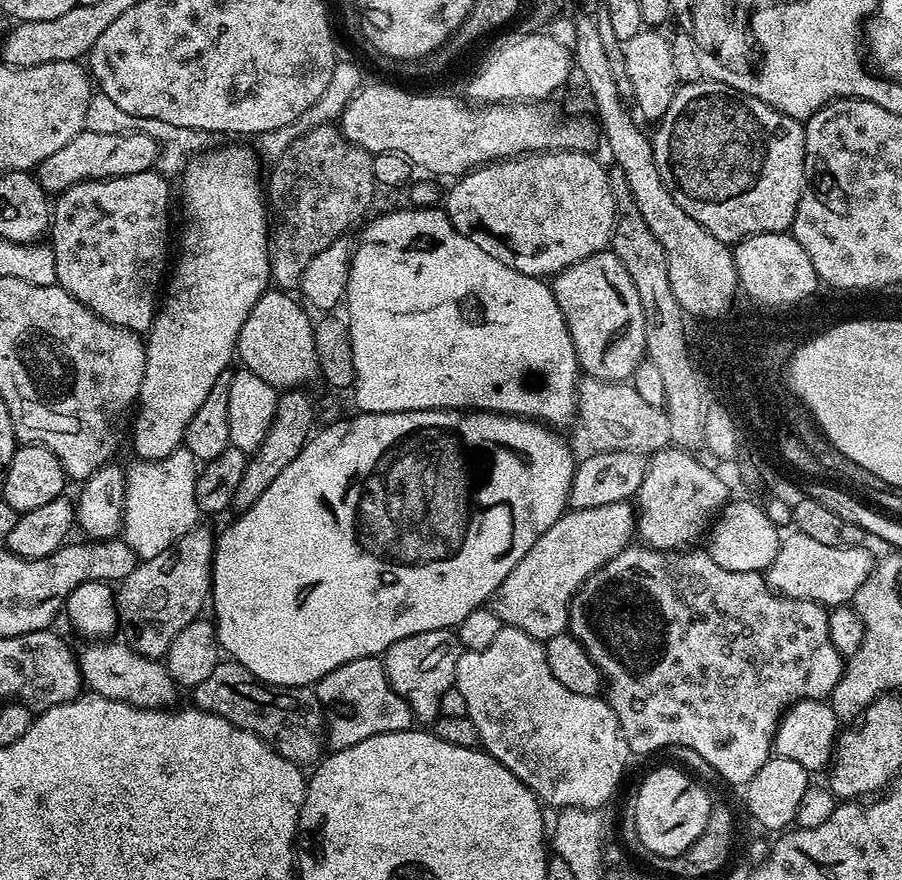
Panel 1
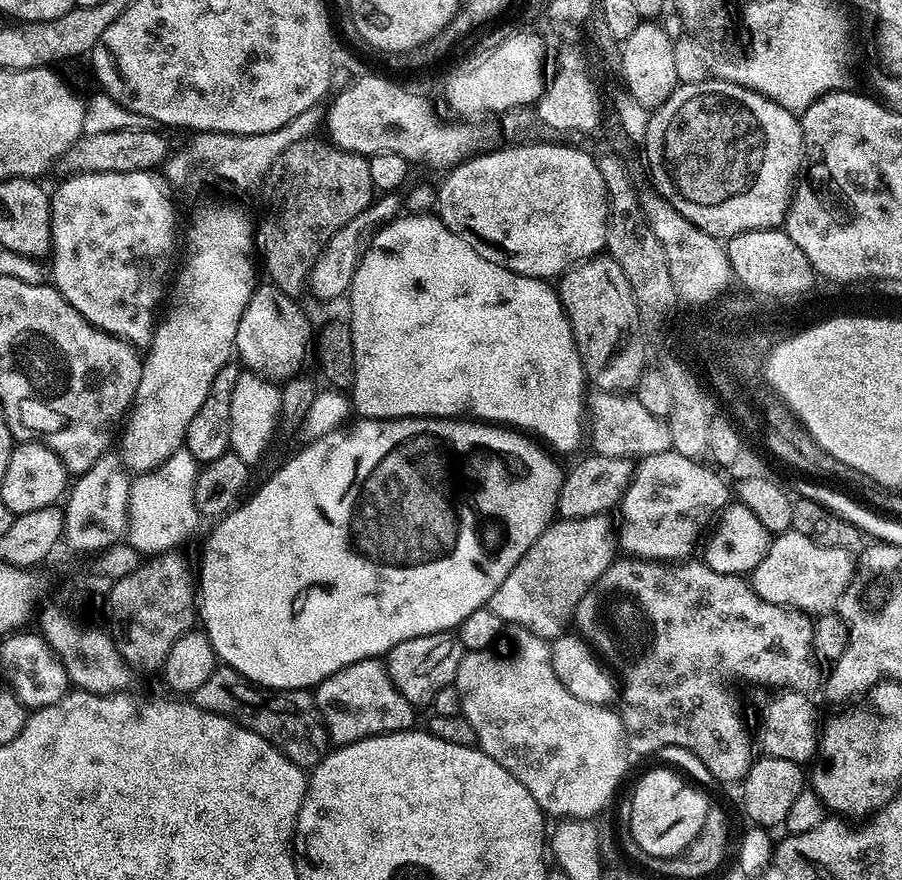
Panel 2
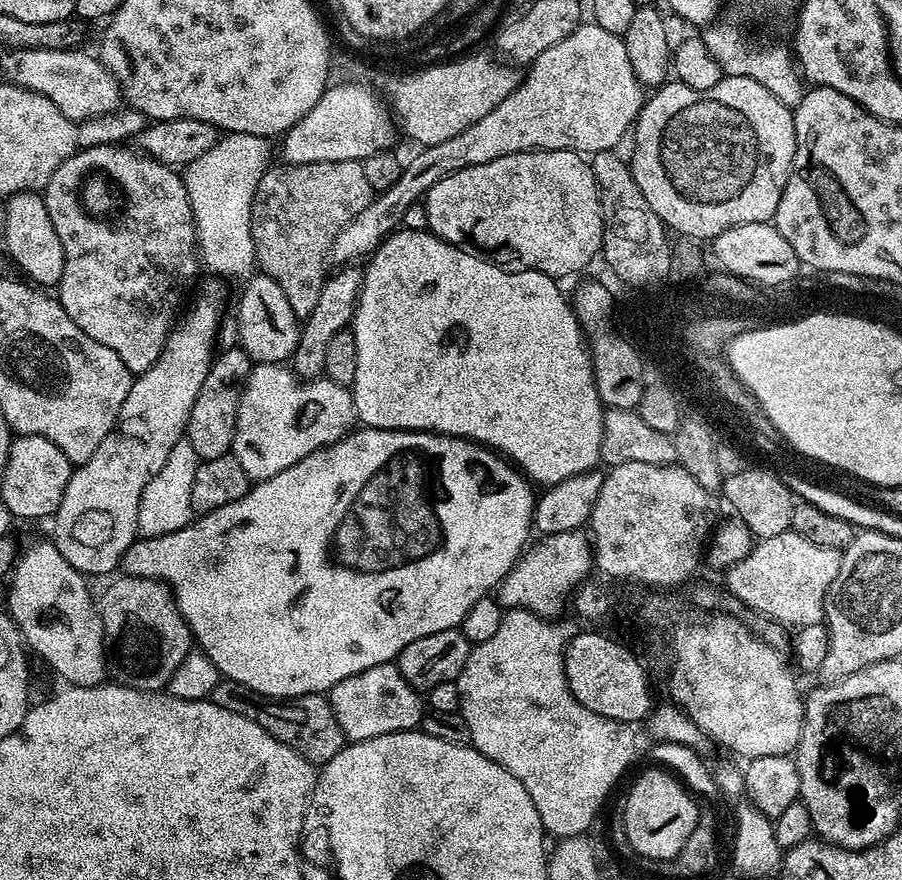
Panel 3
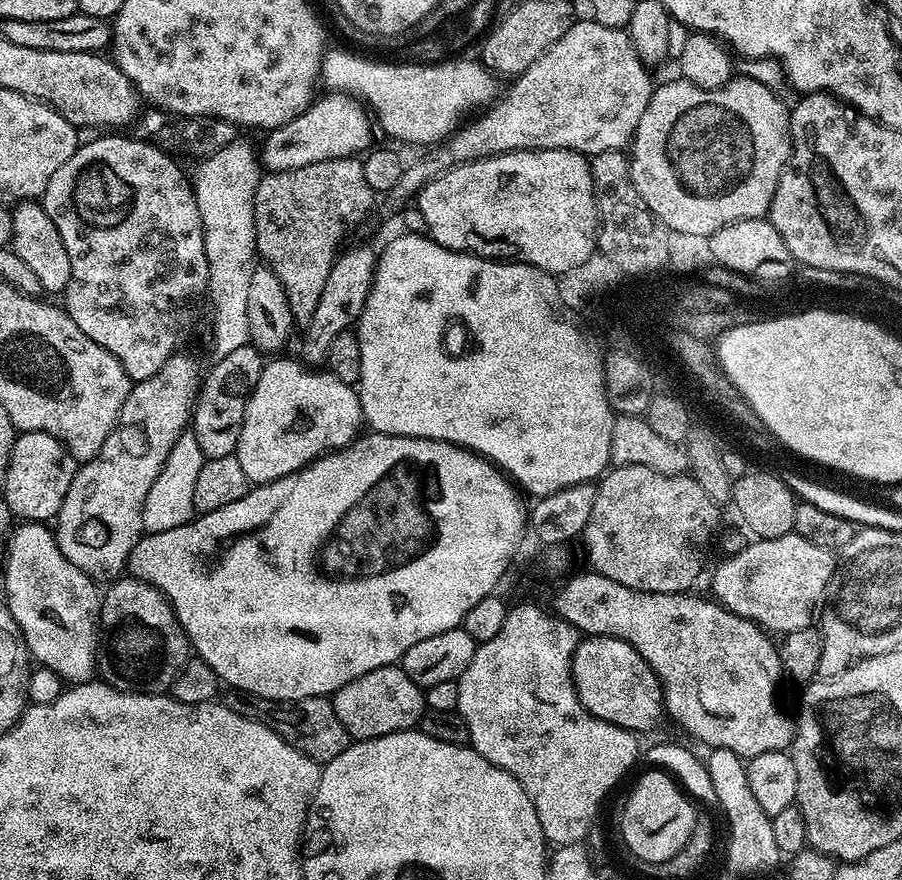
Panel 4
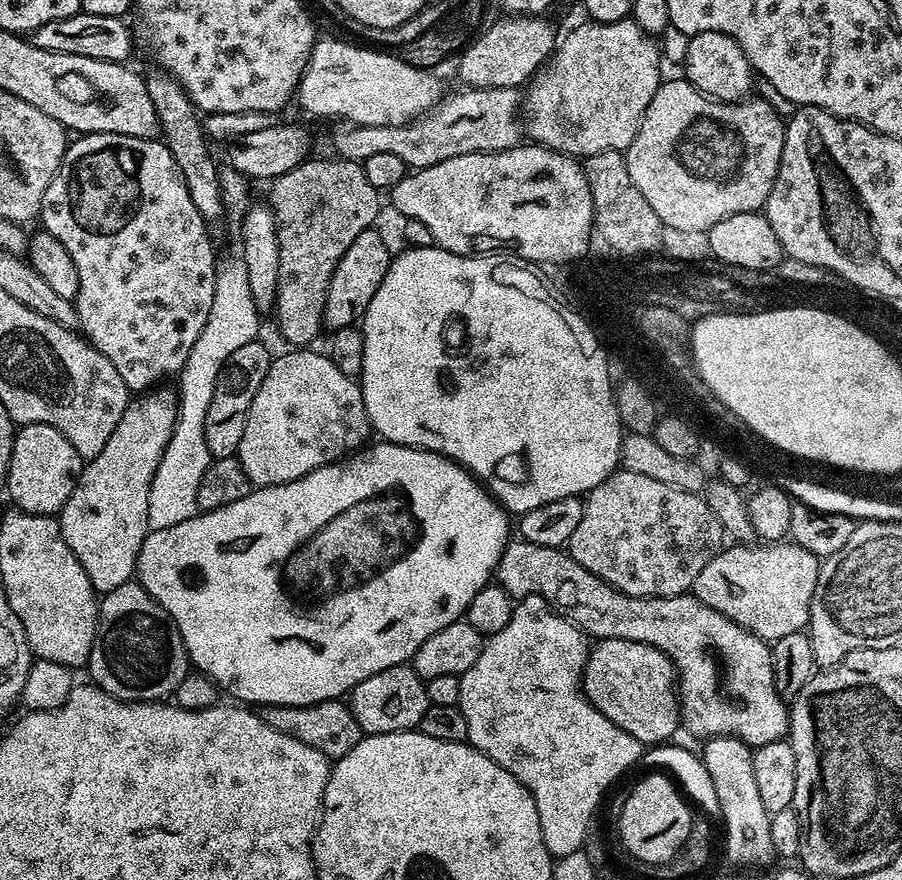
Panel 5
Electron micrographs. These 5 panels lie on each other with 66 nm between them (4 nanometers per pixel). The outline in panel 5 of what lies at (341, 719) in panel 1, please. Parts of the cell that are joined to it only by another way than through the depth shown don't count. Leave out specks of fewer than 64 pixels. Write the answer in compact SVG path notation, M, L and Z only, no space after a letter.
M408 664L390 666L378 674L370 674L358 686L354 686L346 703L358 720L361 733L377 736L391 732L407 732L420 723L428 709L428 685Z

